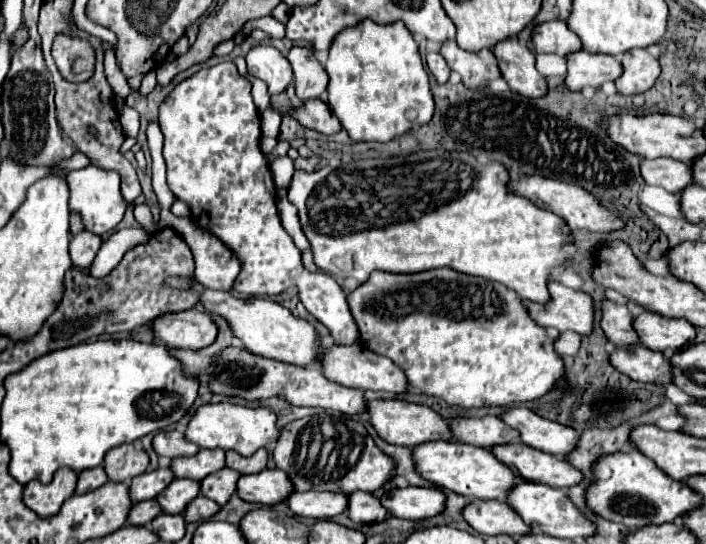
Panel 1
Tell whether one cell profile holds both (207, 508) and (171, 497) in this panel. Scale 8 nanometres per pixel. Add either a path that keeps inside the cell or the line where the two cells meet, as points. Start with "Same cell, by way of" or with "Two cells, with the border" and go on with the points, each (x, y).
Two cells, with the border (183, 514), (184, 510), (186, 510), (187, 508), (187, 505), (190, 504), (192, 500), (195, 500), (199, 495), (201, 495)

